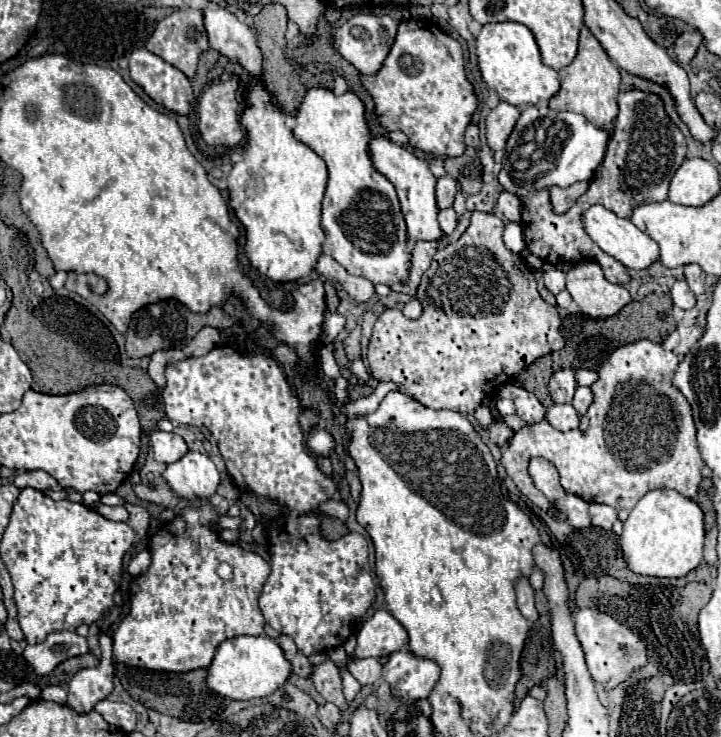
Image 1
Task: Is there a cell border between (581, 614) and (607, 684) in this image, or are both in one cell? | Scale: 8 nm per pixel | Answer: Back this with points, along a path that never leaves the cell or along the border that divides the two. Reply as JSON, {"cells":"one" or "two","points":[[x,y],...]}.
{"cells":"one","points":[[611,655],[613,681]]}

